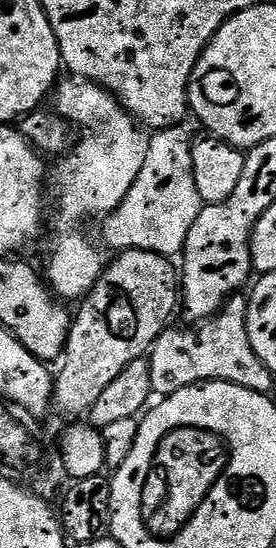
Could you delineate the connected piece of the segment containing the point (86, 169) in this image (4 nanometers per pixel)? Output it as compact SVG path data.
M66 78L57 85L56 97L58 115L66 117L71 124L81 126L90 124L90 129L81 133L80 142L74 145L73 152L61 161L58 168L58 184L62 189L58 192L58 220L62 224L74 224L77 220L86 220L89 216L105 218L115 212L124 202L124 198L133 183L140 178L140 170L144 166L144 158L148 154L150 136L147 129L143 128L134 117L127 114L122 103L111 92L93 84L90 80Z

